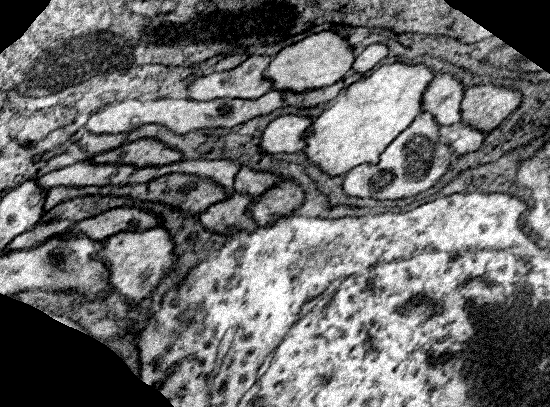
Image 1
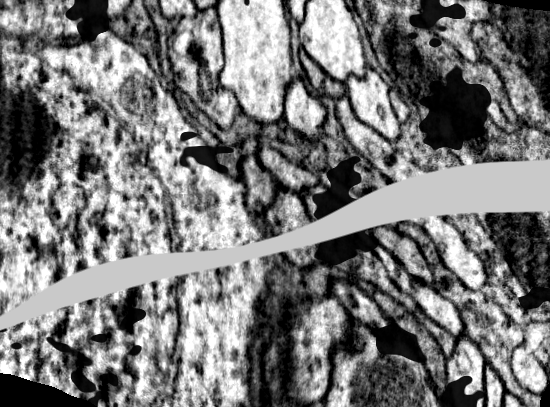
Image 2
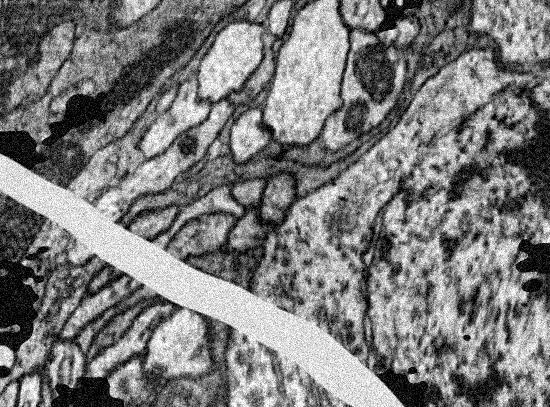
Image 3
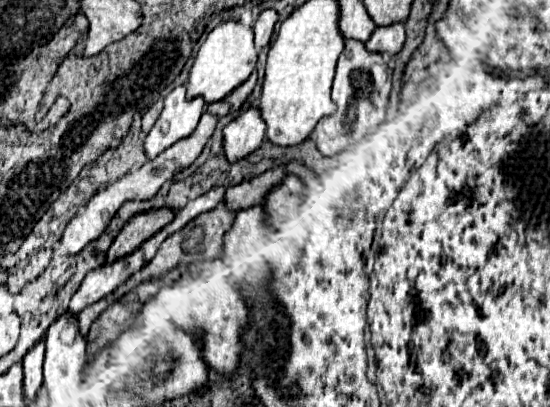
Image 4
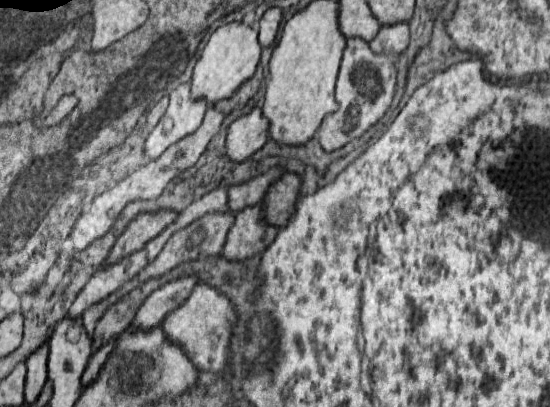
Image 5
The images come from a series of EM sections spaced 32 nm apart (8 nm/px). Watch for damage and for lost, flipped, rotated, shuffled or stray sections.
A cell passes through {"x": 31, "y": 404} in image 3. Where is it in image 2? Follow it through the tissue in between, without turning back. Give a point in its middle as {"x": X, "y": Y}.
{"x": 494, "y": 393}

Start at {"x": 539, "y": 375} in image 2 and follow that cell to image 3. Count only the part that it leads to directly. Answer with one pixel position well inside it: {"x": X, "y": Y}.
{"x": 1, "y": 359}

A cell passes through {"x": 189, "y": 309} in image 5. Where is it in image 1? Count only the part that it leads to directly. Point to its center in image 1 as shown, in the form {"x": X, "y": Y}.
{"x": 137, "y": 261}

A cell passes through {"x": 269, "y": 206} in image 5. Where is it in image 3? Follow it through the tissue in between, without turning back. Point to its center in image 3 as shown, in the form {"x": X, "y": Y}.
{"x": 279, "y": 192}

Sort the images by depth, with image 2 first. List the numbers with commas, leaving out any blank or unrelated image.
2, 4, 5, 1, 3

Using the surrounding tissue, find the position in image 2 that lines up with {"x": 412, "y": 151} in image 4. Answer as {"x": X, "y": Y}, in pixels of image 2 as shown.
{"x": 145, "y": 130}

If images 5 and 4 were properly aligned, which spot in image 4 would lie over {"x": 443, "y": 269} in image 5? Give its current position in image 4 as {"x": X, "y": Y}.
{"x": 448, "y": 264}

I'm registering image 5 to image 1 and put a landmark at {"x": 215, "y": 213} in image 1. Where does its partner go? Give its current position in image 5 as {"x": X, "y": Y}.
{"x": 231, "y": 246}

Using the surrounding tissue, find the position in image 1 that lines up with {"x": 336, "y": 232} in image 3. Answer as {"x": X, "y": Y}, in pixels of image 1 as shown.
{"x": 298, "y": 267}

